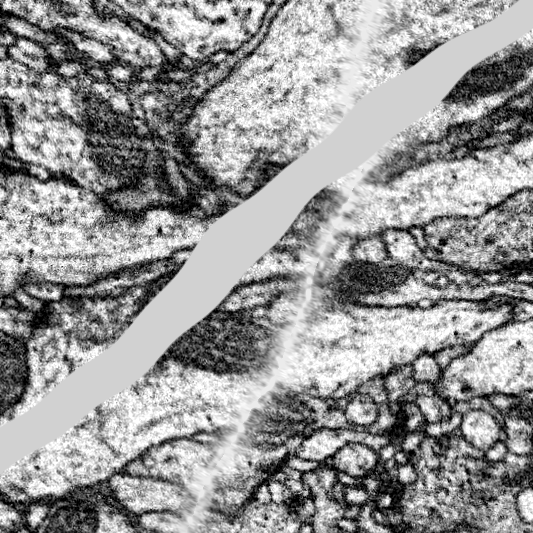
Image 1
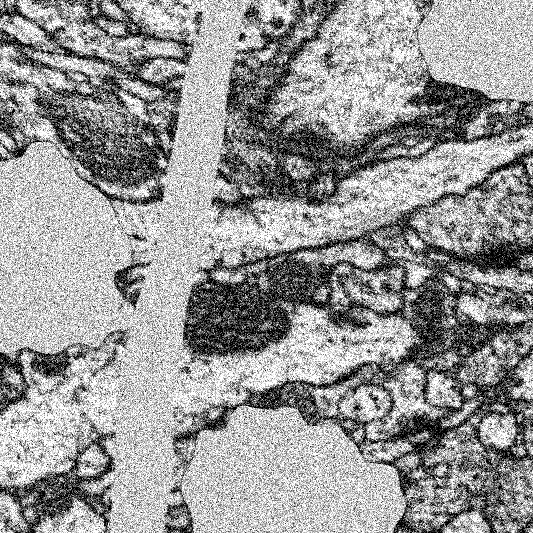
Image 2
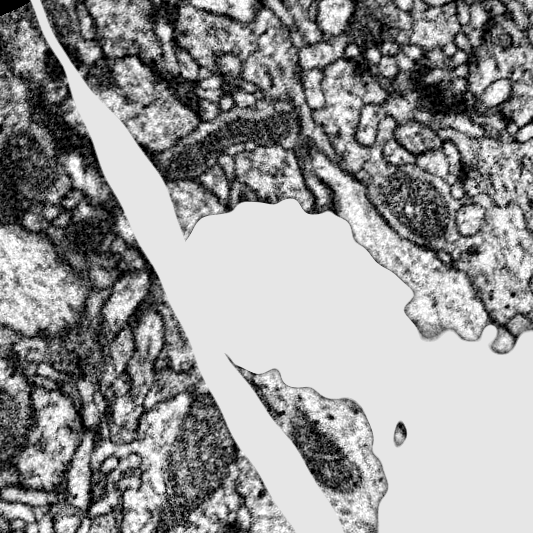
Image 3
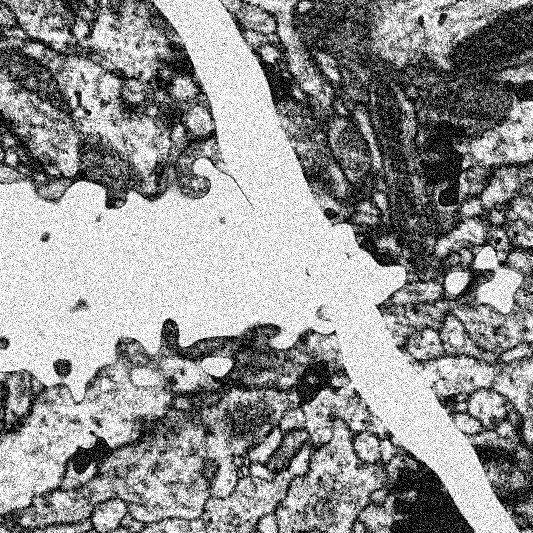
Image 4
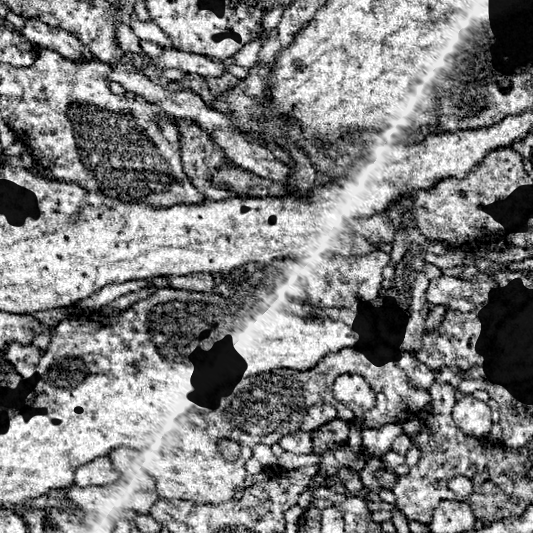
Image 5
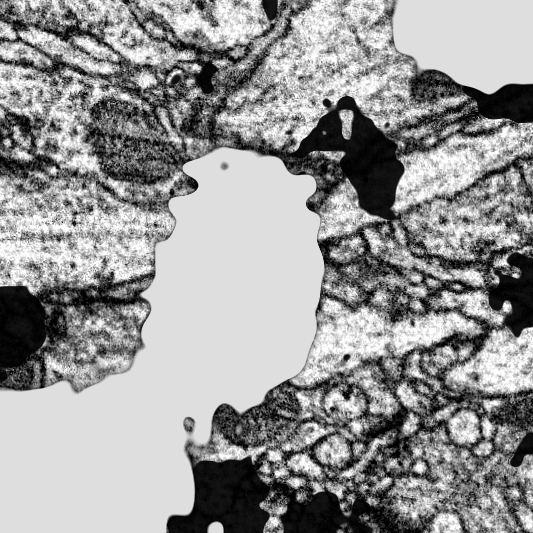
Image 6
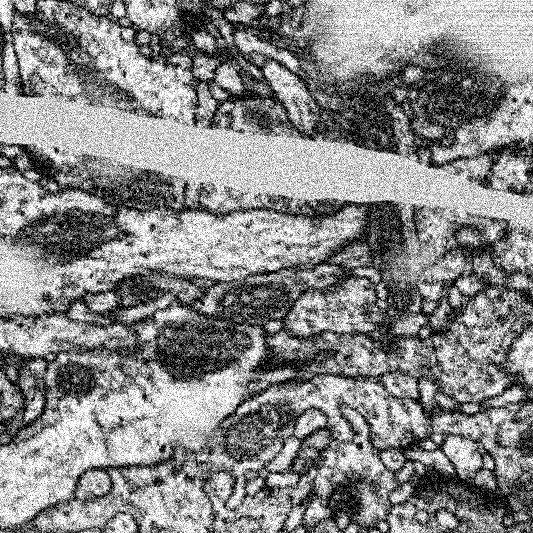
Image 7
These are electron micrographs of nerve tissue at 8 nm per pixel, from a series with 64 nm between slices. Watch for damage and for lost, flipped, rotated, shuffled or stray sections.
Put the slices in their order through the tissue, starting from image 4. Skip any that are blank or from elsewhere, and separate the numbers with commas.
4, 7, 3, 5, 2, 6, 1

